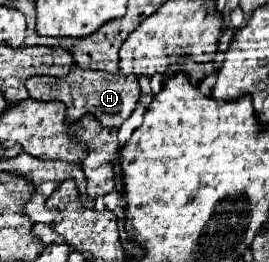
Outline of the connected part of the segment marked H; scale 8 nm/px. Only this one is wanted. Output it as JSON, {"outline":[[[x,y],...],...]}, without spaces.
{"outline":[[[74,67],[62,79],[48,77],[48,75],[30,77],[26,81],[26,89],[32,99],[62,101],[68,109],[68,121],[78,121],[82,115],[92,113],[104,127],[120,127],[132,115],[140,97],[138,77],[114,75],[108,71],[92,71],[92,69],[80,69],[80,67]]]}

